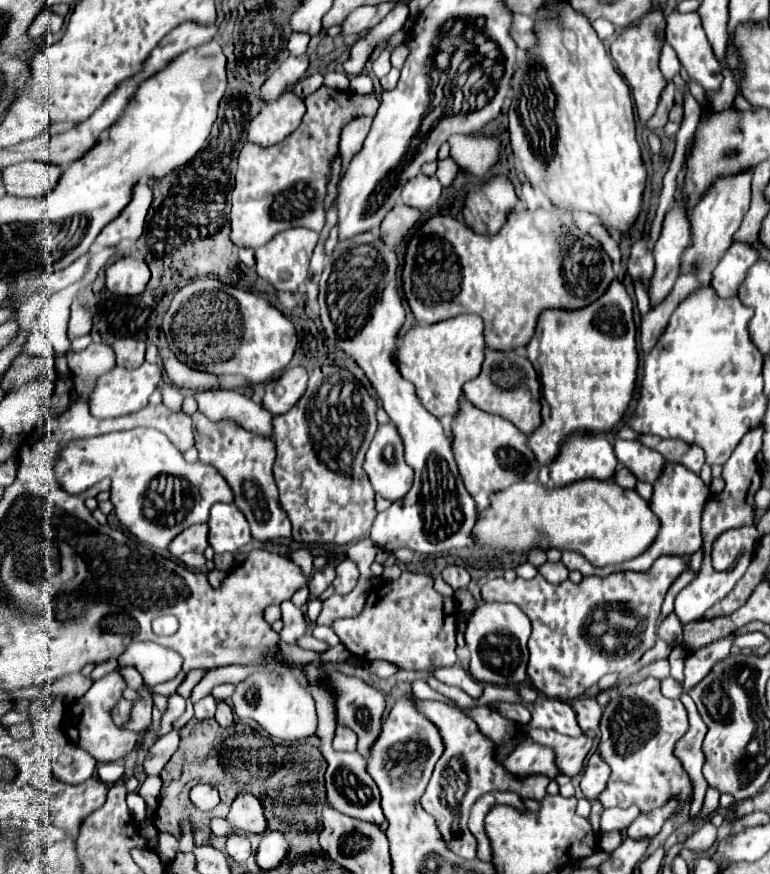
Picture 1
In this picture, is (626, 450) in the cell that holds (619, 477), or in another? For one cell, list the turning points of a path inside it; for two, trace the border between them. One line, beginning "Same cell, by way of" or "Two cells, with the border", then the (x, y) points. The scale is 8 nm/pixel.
Two cells, with the border (620, 467), (629, 469), (632, 472), (632, 475), (636, 477), (637, 481)

